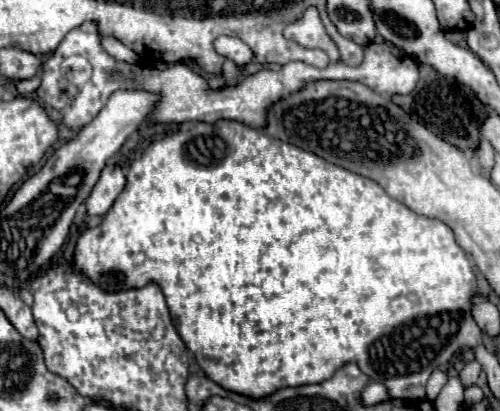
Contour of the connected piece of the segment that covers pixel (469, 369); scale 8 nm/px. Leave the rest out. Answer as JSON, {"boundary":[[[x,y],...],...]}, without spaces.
{"boundary":[[[471,361],[465,364],[458,374],[465,389],[476,384],[481,370],[481,366],[477,364],[477,361]]]}

